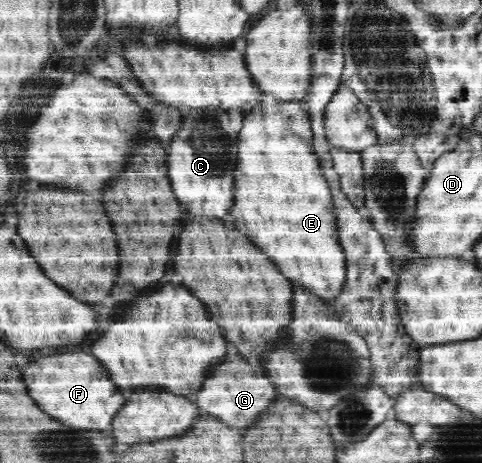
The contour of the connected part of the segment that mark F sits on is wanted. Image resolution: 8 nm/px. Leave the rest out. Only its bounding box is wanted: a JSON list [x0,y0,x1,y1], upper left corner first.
[24,354,126,430]

